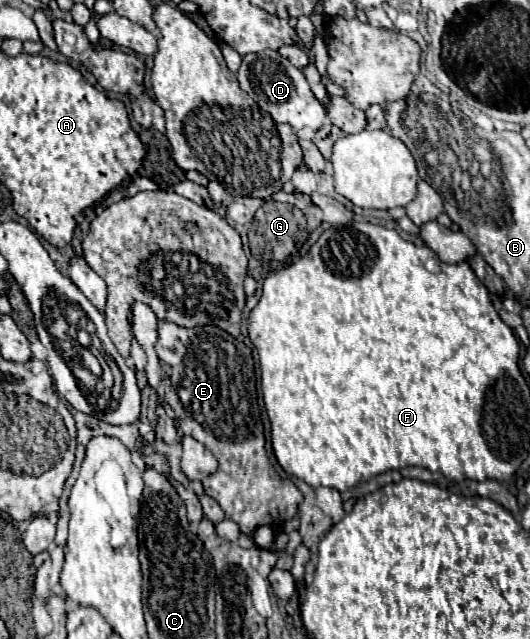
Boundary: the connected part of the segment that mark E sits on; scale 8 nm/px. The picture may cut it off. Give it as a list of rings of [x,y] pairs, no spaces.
[[[158,321],[156,353],[160,357],[160,365],[164,369],[166,383],[168,383],[164,385],[164,399],[174,409],[180,429],[184,431],[184,435],[192,435],[196,441],[206,445],[218,459],[216,473],[202,481],[206,495],[210,495],[220,503],[222,511],[226,513],[226,519],[236,521],[244,535],[252,535],[262,525],[280,527],[286,521],[290,521],[298,513],[298,505],[302,503],[302,493],[294,483],[288,485],[288,481],[280,479],[280,475],[272,469],[266,457],[252,351],[250,355],[240,353],[240,349],[236,347],[236,339],[214,325],[184,329],[168,321]]]

